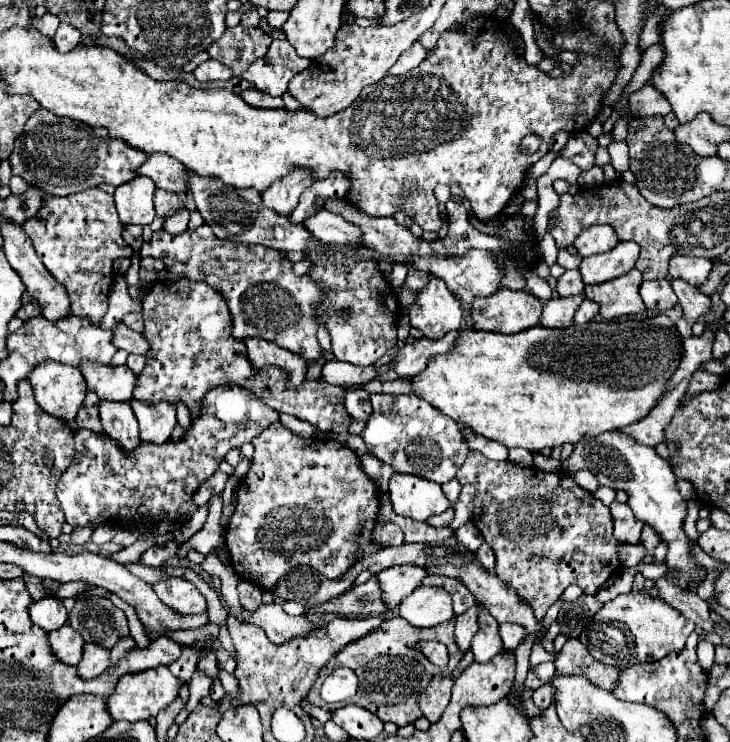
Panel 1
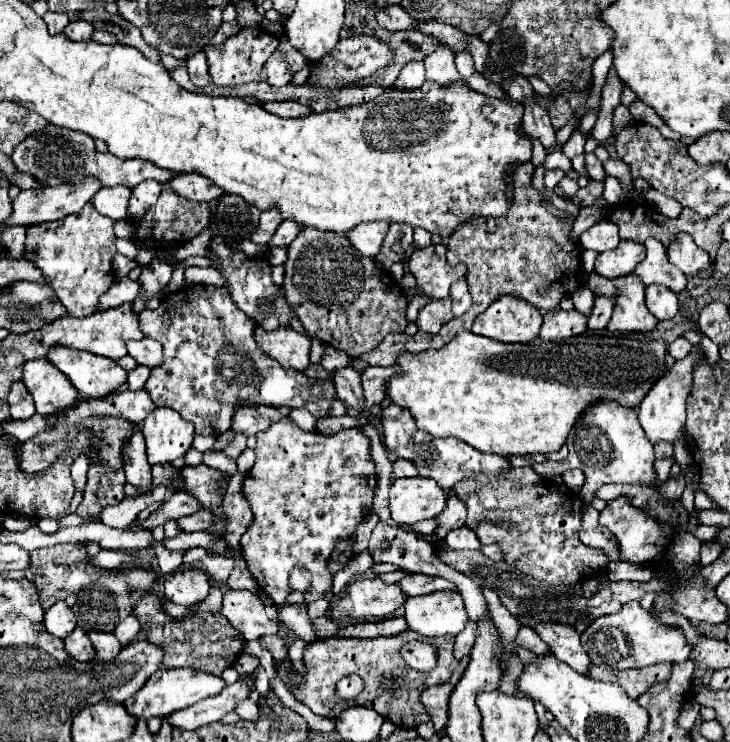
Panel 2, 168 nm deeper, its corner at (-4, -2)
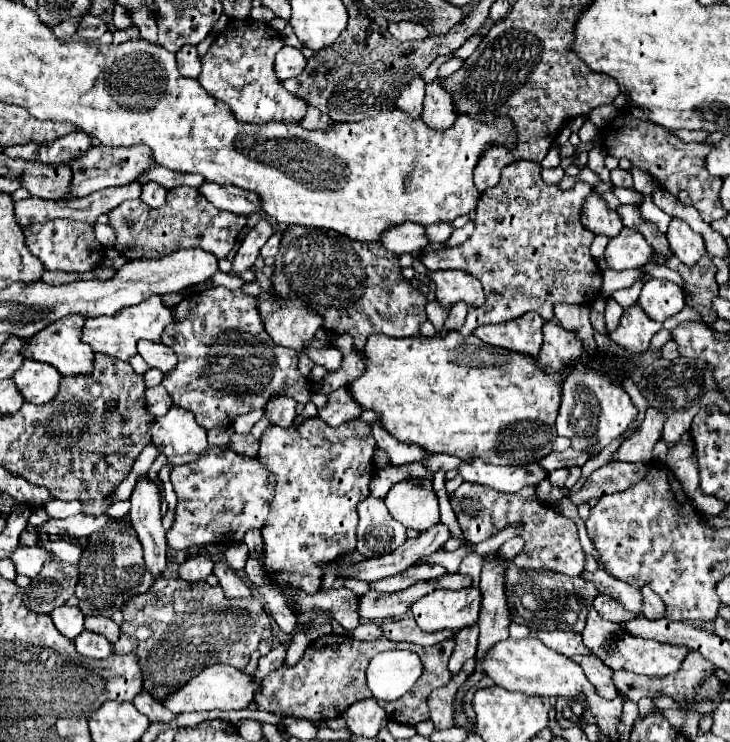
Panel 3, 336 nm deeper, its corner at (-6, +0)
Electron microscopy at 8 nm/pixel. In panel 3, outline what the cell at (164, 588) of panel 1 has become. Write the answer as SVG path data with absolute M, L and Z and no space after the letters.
M194 552L190 558L186 558L184 564L180 564L178 570L178 578L188 580L188 582L196 582L196 580L206 580L206 576L212 574L212 558L210 554L198 554Z

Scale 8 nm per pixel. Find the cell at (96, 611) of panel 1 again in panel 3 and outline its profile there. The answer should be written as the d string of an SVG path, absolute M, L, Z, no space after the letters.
M108 518L108 524L98 532L88 536L86 546L82 548L82 556L78 562L78 584L76 584L76 598L78 608L84 614L98 612L104 616L112 616L116 610L122 608L124 600L146 592L154 584L154 576L146 572L142 564L142 548L136 532L126 528L118 522L118 518Z

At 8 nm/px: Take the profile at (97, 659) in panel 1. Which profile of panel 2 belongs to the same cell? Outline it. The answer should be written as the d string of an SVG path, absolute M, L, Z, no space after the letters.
M92 632L88 634L92 640L92 646L96 650L96 660L98 662L110 662L118 656L118 652L122 650L118 638L114 634L104 634L104 632Z

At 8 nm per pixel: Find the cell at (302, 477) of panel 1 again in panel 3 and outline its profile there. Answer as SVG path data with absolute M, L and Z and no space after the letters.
M306 418L300 430L294 426L278 428L270 426L260 438L258 460L270 468L276 476L276 494L270 506L268 522L262 528L264 538L264 570L268 578L276 584L290 584L302 588L308 594L316 594L322 584L322 572L318 564L322 560L334 560L342 554L352 554L356 550L356 526L358 526L358 500L370 496L370 480L374 474L372 452L374 438L368 424L362 420L350 420L336 428L322 424L316 418Z

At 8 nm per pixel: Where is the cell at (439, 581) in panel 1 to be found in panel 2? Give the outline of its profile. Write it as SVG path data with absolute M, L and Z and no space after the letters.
M412 574L406 576L398 582L402 586L402 590L406 590L406 594L410 596L420 596L420 594L430 594L436 590L454 590L458 592L458 588L444 580L444 578L436 578L436 576L426 576L426 574Z

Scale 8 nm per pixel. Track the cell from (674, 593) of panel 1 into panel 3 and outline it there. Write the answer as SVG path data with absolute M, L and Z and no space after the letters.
M508 562L506 570L506 598L512 620L516 624L524 624L530 630L576 630L582 632L586 624L586 614L590 602L598 596L594 584L586 584L580 576L562 576L546 570L538 572L520 572Z

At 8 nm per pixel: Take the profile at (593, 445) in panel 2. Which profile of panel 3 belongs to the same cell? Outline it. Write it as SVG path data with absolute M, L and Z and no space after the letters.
M578 362L574 370L562 380L562 400L556 418L556 432L558 436L570 438L572 448L588 448L598 452L628 430L638 410L620 384L614 384L610 378L602 376L602 372L586 366L586 362Z

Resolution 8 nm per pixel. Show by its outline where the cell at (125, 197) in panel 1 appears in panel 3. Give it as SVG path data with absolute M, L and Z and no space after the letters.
M156 182L142 184L142 202L146 202L150 208L160 208L166 202L166 188L162 188Z

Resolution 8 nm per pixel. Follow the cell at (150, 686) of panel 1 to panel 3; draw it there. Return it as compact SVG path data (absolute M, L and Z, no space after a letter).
M214 664L210 668L204 668L198 676L194 676L186 686L182 686L178 692L170 694L166 700L162 700L164 708L168 708L174 714L180 712L202 712L202 710L244 710L254 702L254 696L260 692L262 684L252 680L250 674L226 666L226 664Z

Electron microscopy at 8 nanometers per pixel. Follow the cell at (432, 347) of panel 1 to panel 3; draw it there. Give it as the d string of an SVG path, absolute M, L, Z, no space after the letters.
M342 386L328 394L328 404L324 408L318 408L316 418L324 420L328 426L338 426L348 420L356 420L360 416L360 412L362 412L362 408L358 408L358 404L354 404L348 388Z

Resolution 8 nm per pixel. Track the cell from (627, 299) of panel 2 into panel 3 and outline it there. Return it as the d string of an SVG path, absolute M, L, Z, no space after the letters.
M632 306L630 312L624 312L620 328L610 332L608 336L614 344L618 344L630 354L644 354L648 350L652 336L658 330L662 330L662 324L654 324L654 320L646 316L646 312Z

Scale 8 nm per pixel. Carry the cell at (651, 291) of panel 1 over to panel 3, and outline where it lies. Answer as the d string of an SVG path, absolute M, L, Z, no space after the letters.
M648 280L636 304L656 322L678 314L684 308L684 290L668 280Z

